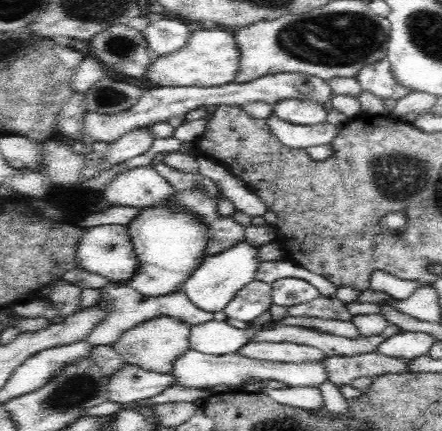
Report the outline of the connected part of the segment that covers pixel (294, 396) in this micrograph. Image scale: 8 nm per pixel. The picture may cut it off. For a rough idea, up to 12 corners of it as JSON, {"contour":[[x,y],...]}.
{"contour":[[264,386],[280,404],[321,412],[322,390],[316,387]]}

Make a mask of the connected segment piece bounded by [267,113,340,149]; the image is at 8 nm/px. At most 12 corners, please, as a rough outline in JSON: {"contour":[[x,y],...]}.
{"contour":[[274,113],[267,126],[298,149],[330,144],[340,129],[328,123],[292,124]]}

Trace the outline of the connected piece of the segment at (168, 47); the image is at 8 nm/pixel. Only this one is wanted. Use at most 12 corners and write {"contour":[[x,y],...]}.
{"contour":[[150,22],[144,35],[153,59],[182,49],[193,26]]}

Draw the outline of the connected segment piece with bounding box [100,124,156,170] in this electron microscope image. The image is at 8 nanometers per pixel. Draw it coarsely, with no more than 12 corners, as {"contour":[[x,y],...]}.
{"contour":[[152,124],[111,142],[101,169],[148,152]]}

